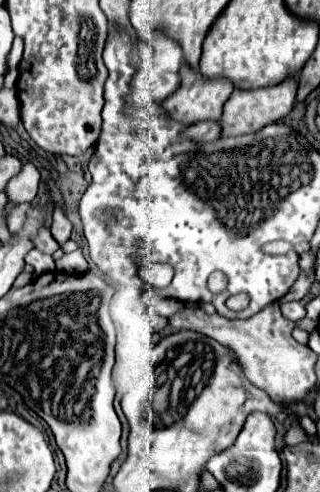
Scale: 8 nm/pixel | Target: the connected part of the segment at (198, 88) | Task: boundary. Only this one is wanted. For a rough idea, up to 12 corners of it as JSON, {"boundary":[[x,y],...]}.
{"boundary":[[182,65],[180,87],[162,103],[184,127],[218,121],[234,91]]}

